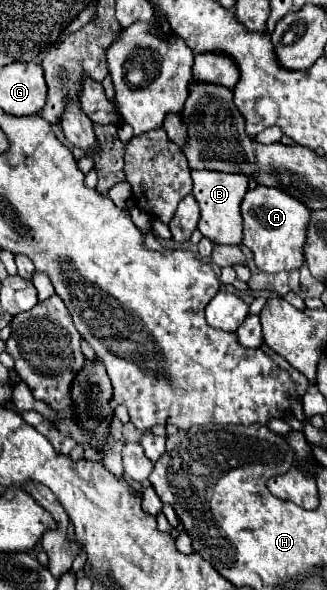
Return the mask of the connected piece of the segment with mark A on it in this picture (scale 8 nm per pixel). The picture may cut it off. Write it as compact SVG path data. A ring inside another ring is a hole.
M259 184L245 192L241 202L241 216L245 234L243 244L253 252L257 268L261 268L263 272L289 272L303 266L305 222L309 222L309 210L301 206L301 202L289 198L289 194L277 188Z

